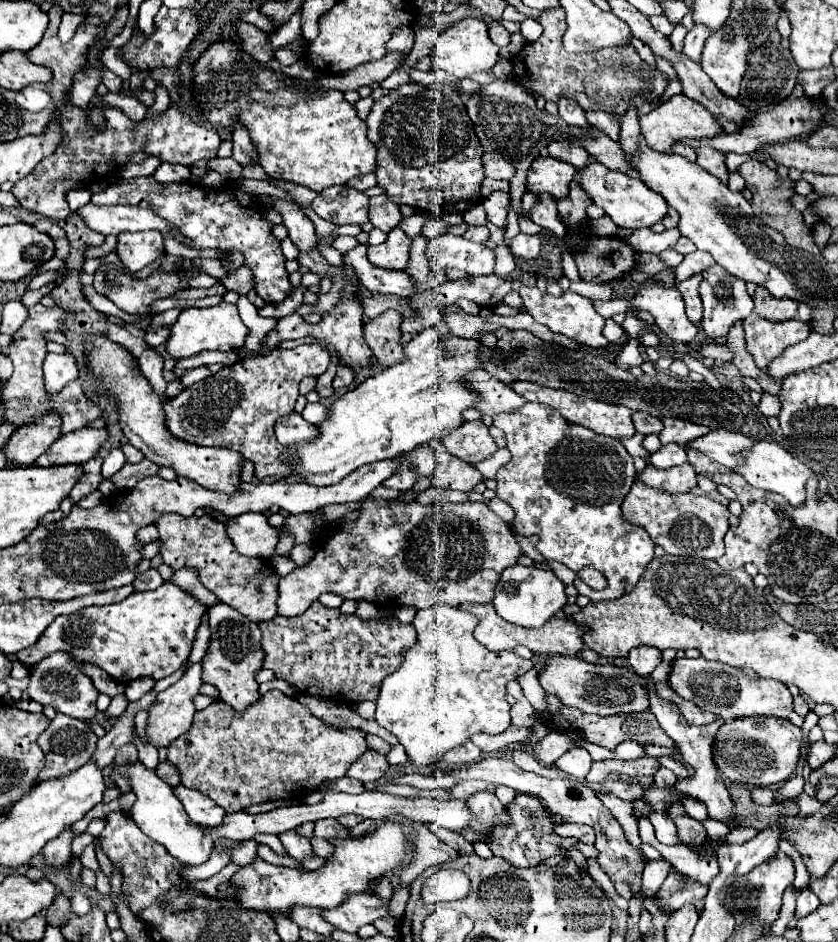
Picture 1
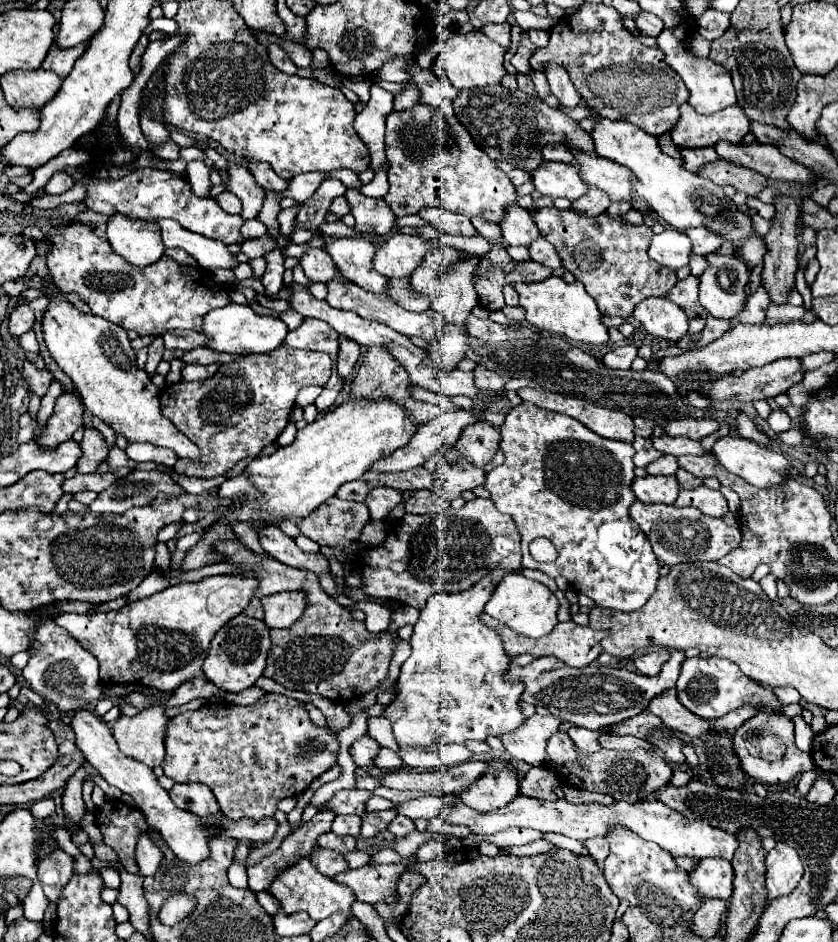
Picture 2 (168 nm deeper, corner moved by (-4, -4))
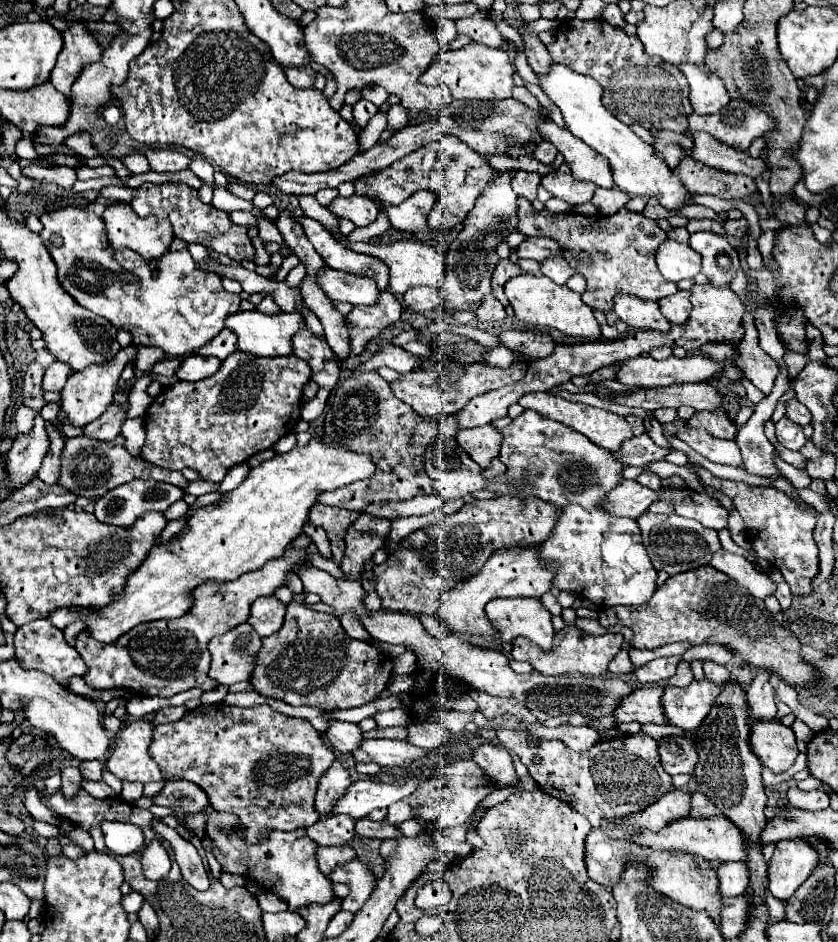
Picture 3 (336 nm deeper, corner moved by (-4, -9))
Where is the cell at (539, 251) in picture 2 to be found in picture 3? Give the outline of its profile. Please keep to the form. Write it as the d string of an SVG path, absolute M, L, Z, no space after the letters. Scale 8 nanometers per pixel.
M552 256L548 260L540 262L540 272L544 276L548 276L550 280L554 280L556 284L566 284L566 280L574 274L568 266L568 262L562 256Z

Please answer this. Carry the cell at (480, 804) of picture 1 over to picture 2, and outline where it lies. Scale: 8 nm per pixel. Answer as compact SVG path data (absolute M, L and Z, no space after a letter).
M506 759L486 761L484 773L464 791L464 803L476 811L496 811L518 795L520 777Z

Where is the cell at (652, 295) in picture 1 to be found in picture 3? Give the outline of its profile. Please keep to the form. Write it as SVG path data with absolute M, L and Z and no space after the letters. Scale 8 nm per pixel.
M616 296L616 316L634 330L670 332L670 322L660 312L658 302L640 300L634 296Z

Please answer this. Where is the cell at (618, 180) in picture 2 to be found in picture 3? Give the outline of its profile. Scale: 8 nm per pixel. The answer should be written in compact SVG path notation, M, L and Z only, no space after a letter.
M554 122L540 124L540 132L564 154L566 164L572 168L572 176L582 182L594 182L600 188L612 188L612 168L608 168L608 160L604 156L592 152L582 140L572 136L572 132L558 128Z

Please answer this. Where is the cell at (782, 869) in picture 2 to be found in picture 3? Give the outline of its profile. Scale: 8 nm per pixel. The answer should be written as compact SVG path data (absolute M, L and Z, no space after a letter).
M780 840L768 864L768 890L774 898L786 902L798 886L812 874L818 854L804 840Z

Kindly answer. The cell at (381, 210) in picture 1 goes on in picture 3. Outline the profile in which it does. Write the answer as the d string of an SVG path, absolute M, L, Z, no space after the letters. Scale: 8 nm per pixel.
M338 196L330 206L328 206L338 218L348 218L352 220L356 226L368 226L370 222L376 220L380 208L374 200L366 198L366 196L350 196L350 198L342 198Z

